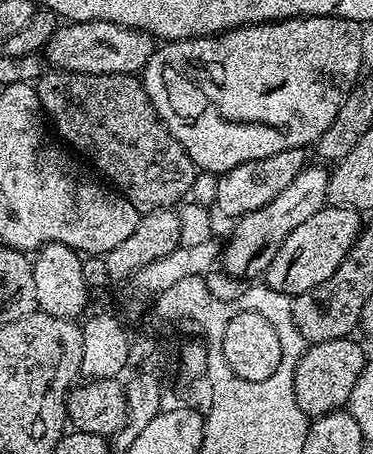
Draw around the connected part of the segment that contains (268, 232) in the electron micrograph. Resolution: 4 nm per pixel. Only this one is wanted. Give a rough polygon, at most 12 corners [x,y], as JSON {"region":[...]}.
{"region":[[308,165],[244,215],[221,267],[262,276],[277,249],[328,206],[328,168]]}

